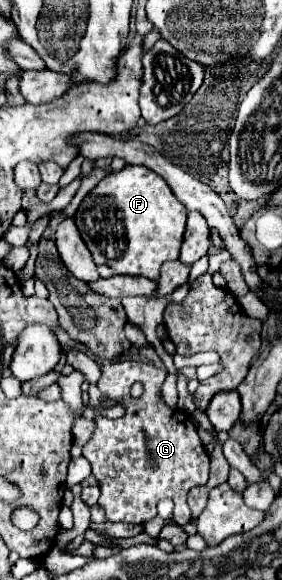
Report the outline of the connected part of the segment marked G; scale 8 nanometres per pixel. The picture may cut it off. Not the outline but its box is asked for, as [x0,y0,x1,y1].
[84,361,210,525]

